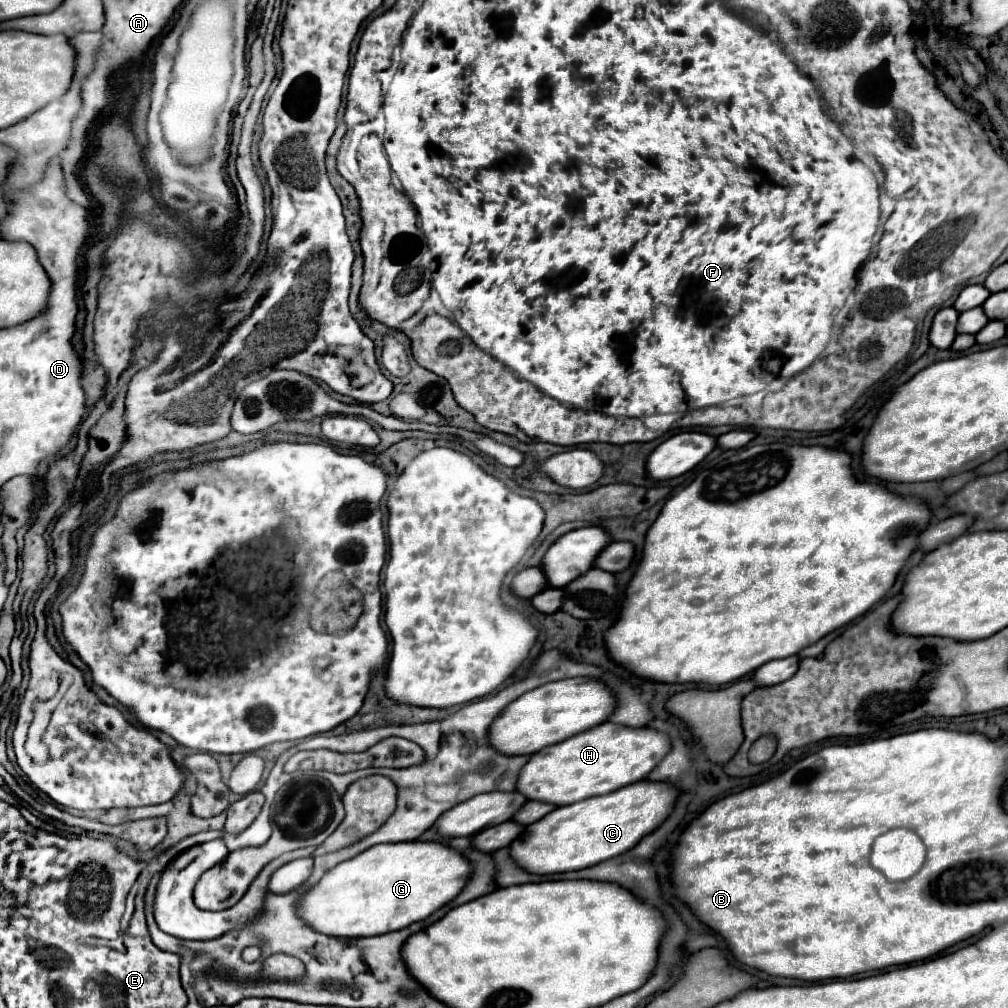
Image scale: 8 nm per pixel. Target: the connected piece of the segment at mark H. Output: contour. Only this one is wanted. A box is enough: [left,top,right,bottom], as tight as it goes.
[518,722,670,806]

